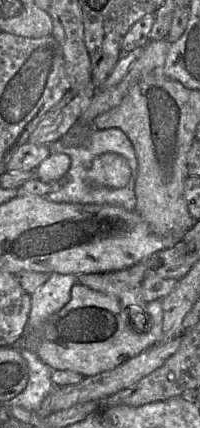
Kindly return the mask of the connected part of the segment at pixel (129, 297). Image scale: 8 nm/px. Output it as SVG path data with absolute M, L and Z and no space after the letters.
M144 261L133 266L106 273L78 275L78 283L118 299L130 317L133 311L145 313L147 302L142 297L142 284L146 275Z

